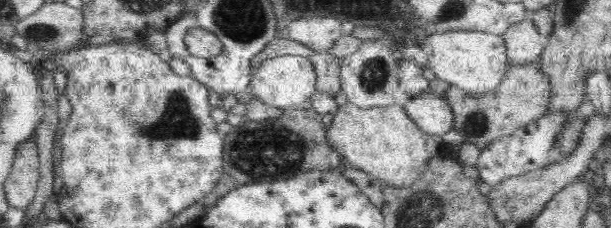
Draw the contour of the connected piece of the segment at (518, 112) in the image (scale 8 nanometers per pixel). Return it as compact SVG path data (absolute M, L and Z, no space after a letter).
M533 64L510 65L501 83L484 94L469 94L457 86L448 85L444 96L454 114L453 131L457 131L463 142L476 145L480 151L493 141L512 135L529 123L545 115L551 102L549 76L533 67Z

